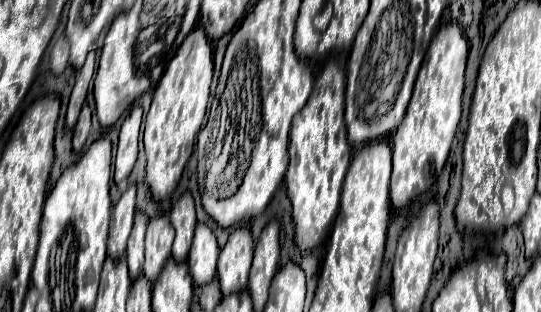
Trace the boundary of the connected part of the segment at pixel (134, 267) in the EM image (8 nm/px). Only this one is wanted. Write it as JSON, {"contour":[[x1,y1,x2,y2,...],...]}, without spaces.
{"contour":[[136,212,134,228,132,228,132,234,130,234,130,238,128,238,128,252,126,252,126,262,128,262,128,268,130,268,130,278,132,278,132,280,136,280,136,278,142,274,146,226,148,226,146,214]]}

